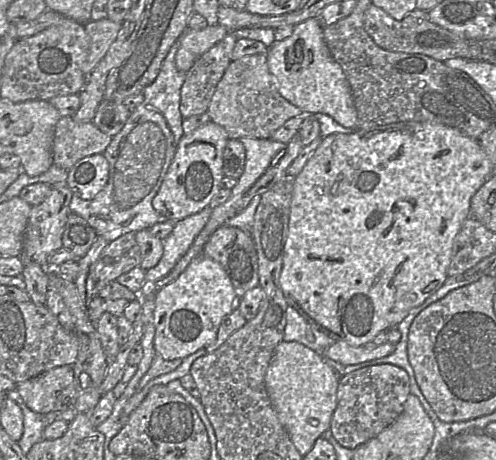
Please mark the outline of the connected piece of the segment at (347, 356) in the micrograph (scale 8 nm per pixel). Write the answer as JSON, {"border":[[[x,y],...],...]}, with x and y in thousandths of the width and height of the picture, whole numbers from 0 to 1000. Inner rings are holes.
{"border":[[[675,741],[655,761],[651,774],[700,796],[782,774],[794,765],[796,752],[776,743],[754,759],[740,759],[734,752],[708,752],[694,741]]]}

